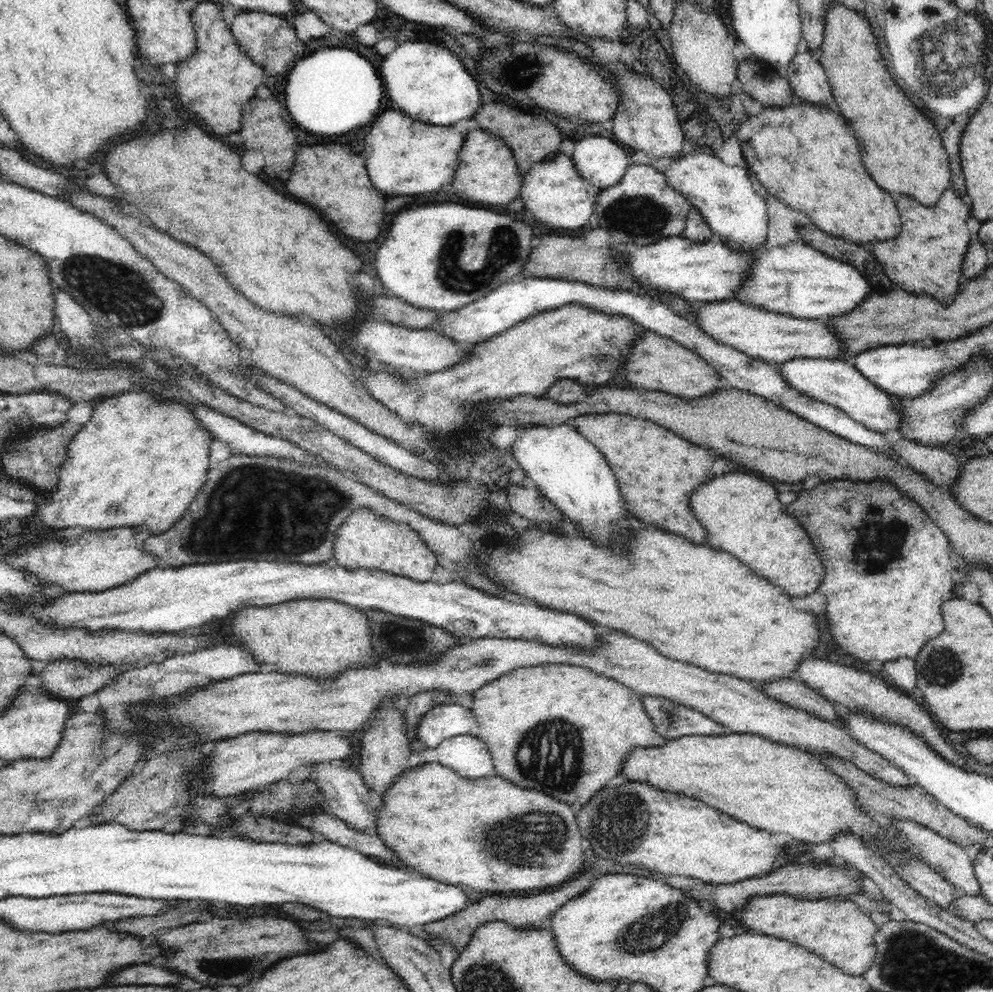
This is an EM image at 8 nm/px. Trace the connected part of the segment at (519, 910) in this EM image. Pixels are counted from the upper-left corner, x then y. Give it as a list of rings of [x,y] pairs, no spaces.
[[[584,872],[580,874],[578,878],[570,880],[568,884],[560,886],[556,892],[542,892],[542,894],[536,894],[536,896],[512,896],[511,894],[498,894],[492,893],[486,895],[486,898],[481,898],[476,904],[470,903],[470,908],[464,910],[464,912],[458,912],[454,916],[448,916],[444,920],[438,920],[438,922],[430,922],[426,924],[426,932],[430,936],[438,936],[438,938],[444,938],[443,941],[450,942],[453,946],[457,947],[459,951],[466,948],[468,941],[472,938],[473,932],[483,924],[491,923],[492,921],[504,921],[508,925],[517,928],[517,930],[524,930],[534,926],[534,924],[541,924],[542,926],[551,918],[550,914],[553,914],[564,906],[567,900],[574,896],[578,896],[584,890],[588,890],[590,886],[594,884],[594,878]]]

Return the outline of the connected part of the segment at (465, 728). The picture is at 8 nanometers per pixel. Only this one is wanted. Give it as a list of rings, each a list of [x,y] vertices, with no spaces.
[[[454,701],[452,704],[430,708],[420,718],[415,734],[428,749],[434,750],[443,740],[473,733],[474,725],[475,718],[471,709],[464,708]]]

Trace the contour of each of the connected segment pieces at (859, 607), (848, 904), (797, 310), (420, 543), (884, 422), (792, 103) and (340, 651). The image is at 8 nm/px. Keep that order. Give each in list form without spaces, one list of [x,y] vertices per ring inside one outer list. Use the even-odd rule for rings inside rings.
[[[824,481],[802,491],[796,500],[785,505],[811,537],[816,555],[824,565],[824,580],[818,590],[827,598],[825,614],[830,632],[840,648],[864,662],[888,662],[900,656],[916,658],[920,648],[944,630],[940,608],[946,600],[952,600],[952,592],[956,590],[952,579],[956,558],[951,544],[929,514],[891,482],[846,483]]]
[[[790,895],[759,896],[749,900],[742,912],[742,926],[788,942],[796,940],[796,944],[836,964],[836,968],[850,976],[864,974],[875,959],[874,936],[878,926],[856,903],[845,898],[800,900]]]
[[[795,241],[785,247],[762,248],[752,274],[736,292],[735,300],[772,313],[826,320],[852,312],[872,292],[876,292],[875,286],[854,265],[826,256],[805,242]]]
[[[356,508],[337,530],[334,556],[338,564],[348,569],[370,568],[395,573],[416,581],[431,581],[437,558],[422,536],[403,521],[388,520],[371,508]]]
[[[794,359],[781,363],[783,380],[787,380],[792,388],[803,392],[814,400],[822,400],[852,417],[852,420],[862,424],[874,432],[890,432],[899,430],[903,422],[904,408],[902,396],[894,396],[884,392],[872,384],[863,374],[854,368],[851,361],[843,359]]]
[[[750,59],[749,61],[740,63],[737,68],[737,78],[742,82],[744,93],[755,98],[763,108],[756,116],[746,116],[744,120],[737,125],[734,136],[736,136],[744,156],[746,156],[748,162],[751,164],[751,168],[757,174],[759,181],[762,186],[768,190],[769,194],[777,196],[780,202],[783,202],[786,206],[794,210],[806,212],[806,215],[808,215],[808,218],[811,220],[810,223],[822,230],[822,232],[838,236],[844,240],[851,240],[854,244],[859,244],[860,246],[869,247],[876,240],[892,240],[892,236],[896,236],[896,232],[900,233],[902,220],[900,220],[901,216],[898,216],[896,204],[894,204],[892,196],[890,196],[888,192],[882,192],[882,190],[870,180],[870,176],[866,174],[866,170],[864,170],[864,166],[862,166],[862,158],[860,158],[860,148],[858,148],[856,134],[854,134],[852,126],[850,126],[842,116],[838,116],[838,114],[832,112],[832,110],[822,110],[822,108],[818,108],[818,106],[810,106],[807,102],[796,99],[786,74],[778,73],[776,68],[772,68],[770,65],[764,64],[759,60]]]
[[[298,599],[274,607],[242,607],[232,620],[232,628],[256,661],[281,673],[331,679],[348,667],[368,667],[378,659],[371,645],[368,615],[332,599]]]

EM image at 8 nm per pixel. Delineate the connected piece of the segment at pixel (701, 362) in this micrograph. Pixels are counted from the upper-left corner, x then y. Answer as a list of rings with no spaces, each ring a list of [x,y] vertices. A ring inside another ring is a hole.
[[[651,331],[627,352],[623,376],[634,389],[662,391],[682,399],[700,399],[722,389],[721,376],[708,361],[678,342]]]

